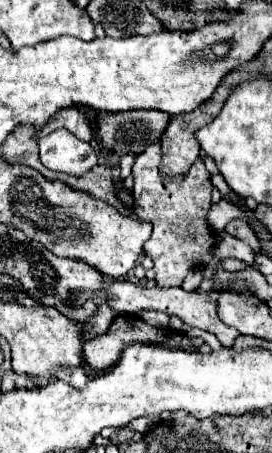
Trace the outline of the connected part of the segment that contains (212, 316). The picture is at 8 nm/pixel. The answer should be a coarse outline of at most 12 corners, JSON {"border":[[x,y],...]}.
{"border":[[112,282],[118,314],[144,308],[178,316],[232,348],[240,336],[218,318],[216,291]]}

